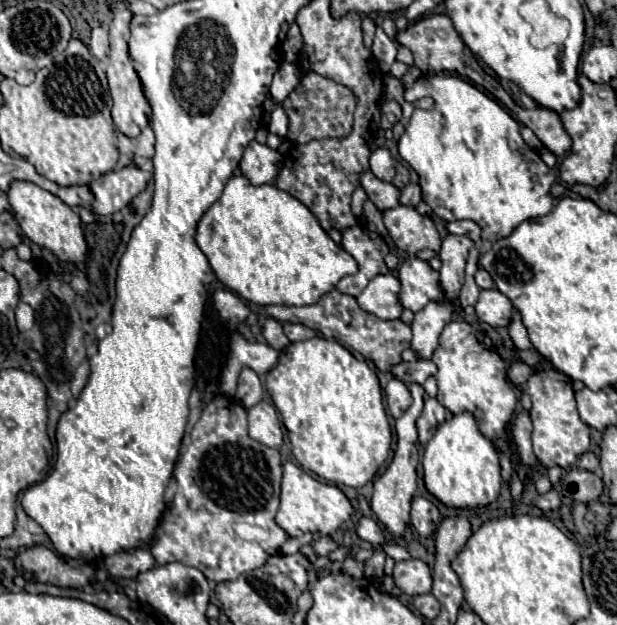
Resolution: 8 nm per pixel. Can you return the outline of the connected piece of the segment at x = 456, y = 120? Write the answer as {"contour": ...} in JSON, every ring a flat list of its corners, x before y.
{"contour":[[448,73,422,75,404,91,404,99,408,103,424,97,434,99,434,107,430,111,414,109,398,141,398,153,418,173,422,201,432,207,434,215,444,221,470,219,480,225,482,239,500,239,508,237,522,221,550,213,554,205,550,187,556,181,556,175,550,167,546,167,540,155,522,141,520,123,504,107,478,91,466,79]]}

